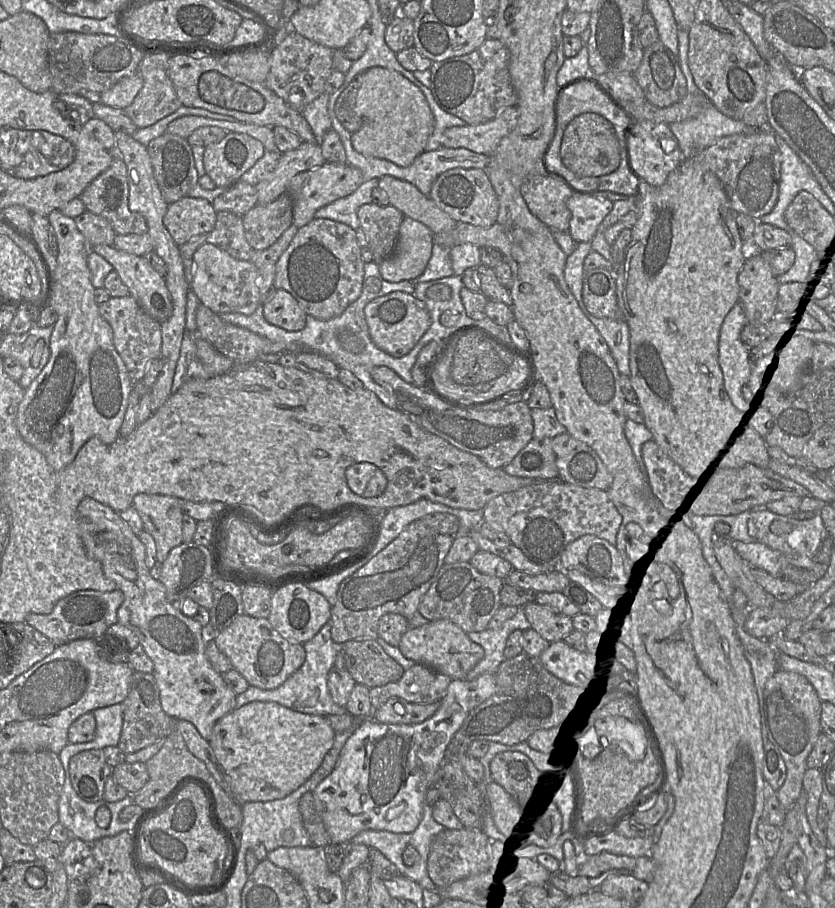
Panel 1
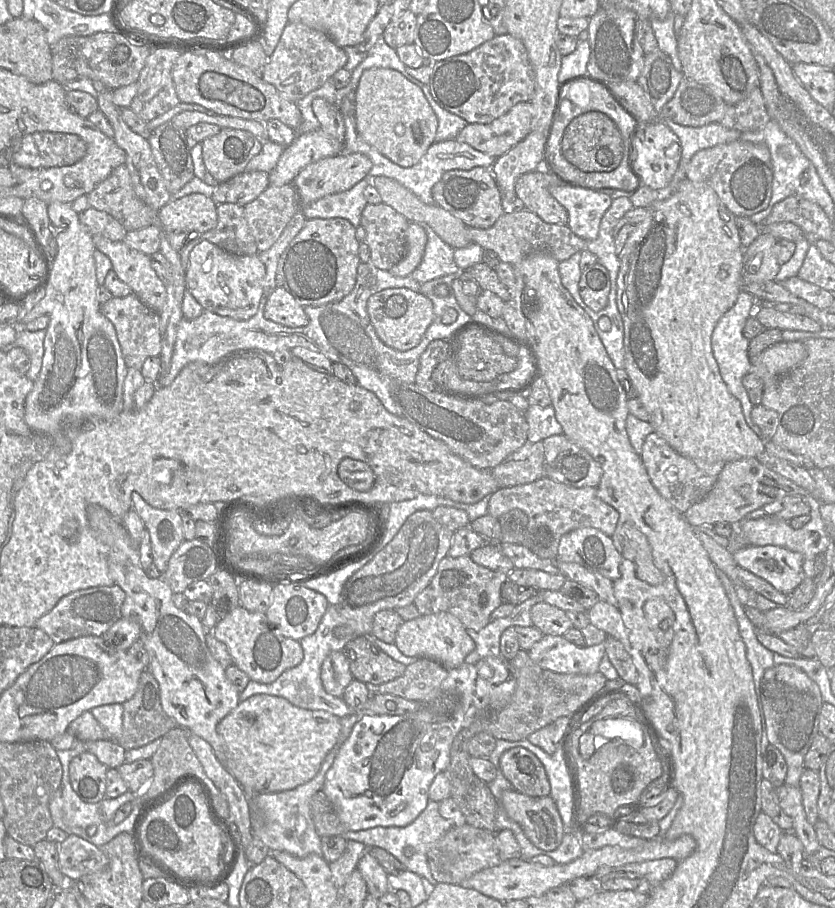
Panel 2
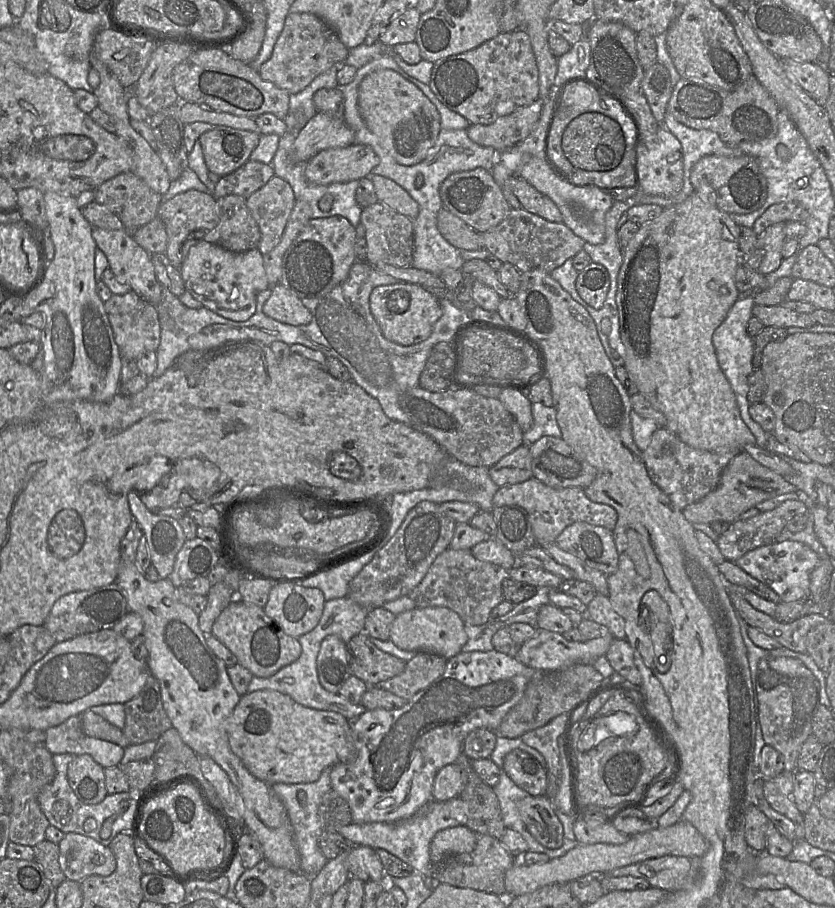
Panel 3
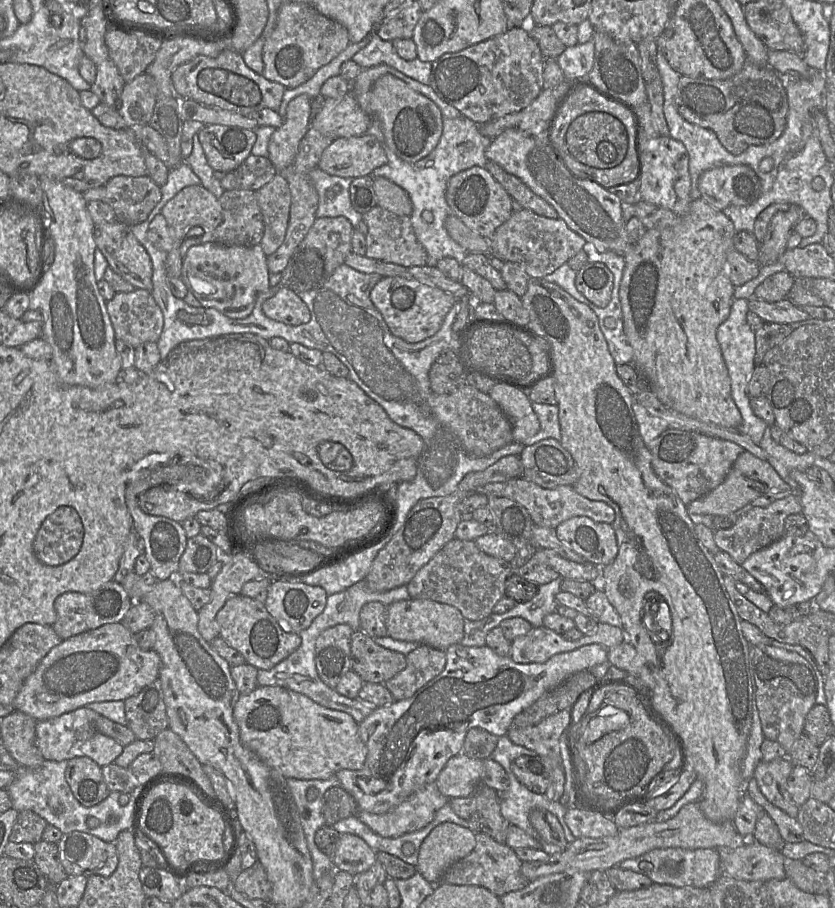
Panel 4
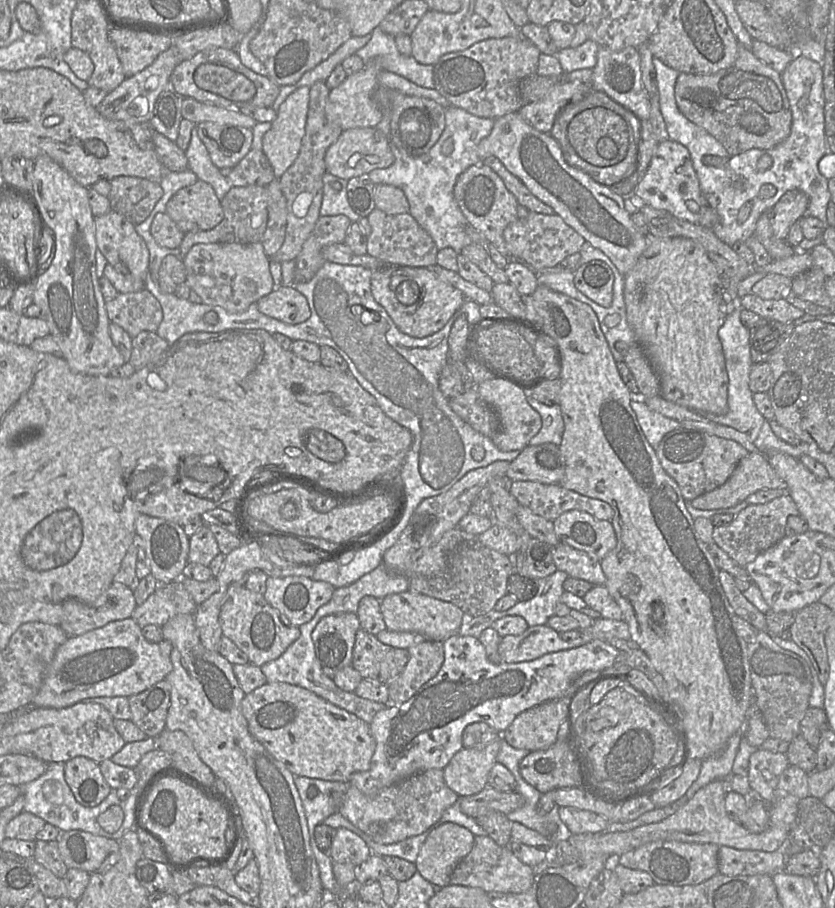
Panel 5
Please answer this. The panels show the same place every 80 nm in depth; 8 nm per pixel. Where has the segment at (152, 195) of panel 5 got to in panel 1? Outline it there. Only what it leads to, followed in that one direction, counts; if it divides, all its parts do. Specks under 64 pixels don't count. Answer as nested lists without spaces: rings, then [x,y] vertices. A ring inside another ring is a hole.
[[[115,155],[111,165],[89,184],[79,198],[87,211],[105,218],[117,235],[148,232],[145,218],[139,213],[132,212],[129,208],[127,166],[118,155]]]

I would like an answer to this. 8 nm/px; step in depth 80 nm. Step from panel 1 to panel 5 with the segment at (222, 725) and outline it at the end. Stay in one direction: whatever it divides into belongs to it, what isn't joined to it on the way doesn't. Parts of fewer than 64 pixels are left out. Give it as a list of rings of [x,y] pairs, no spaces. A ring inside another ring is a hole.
[[[283,682],[266,683],[245,695],[241,711],[251,735],[295,776],[348,783],[353,773],[370,768],[376,743],[369,724],[303,687]]]

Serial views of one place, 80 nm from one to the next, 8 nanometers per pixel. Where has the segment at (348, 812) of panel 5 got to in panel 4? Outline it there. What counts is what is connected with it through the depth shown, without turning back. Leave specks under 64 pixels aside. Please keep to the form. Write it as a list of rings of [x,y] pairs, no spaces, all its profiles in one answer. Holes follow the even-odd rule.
[[[435,782],[420,788],[384,814],[358,810],[355,816],[376,834],[397,838],[421,830],[450,799],[438,790]]]

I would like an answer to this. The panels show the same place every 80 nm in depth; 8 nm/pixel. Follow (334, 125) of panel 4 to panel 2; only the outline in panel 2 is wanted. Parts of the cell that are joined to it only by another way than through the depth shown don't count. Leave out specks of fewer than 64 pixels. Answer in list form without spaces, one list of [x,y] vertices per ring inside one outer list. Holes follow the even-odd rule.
[[[321,129],[297,133],[293,143],[283,150],[275,169],[269,174],[269,185],[290,185],[303,168],[341,151],[343,144],[327,136]]]

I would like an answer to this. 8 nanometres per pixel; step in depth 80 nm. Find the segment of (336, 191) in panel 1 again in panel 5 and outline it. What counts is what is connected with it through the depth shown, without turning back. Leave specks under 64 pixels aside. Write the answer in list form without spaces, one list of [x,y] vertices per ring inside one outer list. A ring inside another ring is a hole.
[[[376,127],[353,128],[342,131],[339,138],[325,154],[327,173],[341,179],[349,180],[363,174],[369,174],[375,169],[390,167],[395,157],[390,148],[390,140]]]

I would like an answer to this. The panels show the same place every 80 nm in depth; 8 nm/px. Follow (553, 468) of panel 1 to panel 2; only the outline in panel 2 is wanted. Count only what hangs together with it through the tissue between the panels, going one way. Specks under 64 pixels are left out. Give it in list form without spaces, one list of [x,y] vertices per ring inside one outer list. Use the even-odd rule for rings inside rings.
[[[526,441],[490,471],[500,488],[527,484],[545,477],[543,441]]]

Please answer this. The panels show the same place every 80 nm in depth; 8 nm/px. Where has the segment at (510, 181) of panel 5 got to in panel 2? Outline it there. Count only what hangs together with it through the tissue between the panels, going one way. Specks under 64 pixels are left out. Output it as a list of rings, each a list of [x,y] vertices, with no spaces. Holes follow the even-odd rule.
[[[538,169],[536,171],[520,176],[515,184],[517,197],[523,202],[524,208],[535,213],[543,221],[556,225],[568,225],[567,210],[551,195],[550,187],[563,184],[557,175],[548,169]]]

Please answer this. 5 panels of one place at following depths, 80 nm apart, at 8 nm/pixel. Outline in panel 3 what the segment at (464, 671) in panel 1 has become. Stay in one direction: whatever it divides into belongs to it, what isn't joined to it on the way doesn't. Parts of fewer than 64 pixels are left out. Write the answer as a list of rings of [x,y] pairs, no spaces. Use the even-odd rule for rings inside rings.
[[[416,607],[395,616],[390,628],[390,640],[402,650],[430,652],[448,660],[462,651],[468,636],[464,622],[453,610],[446,607]]]

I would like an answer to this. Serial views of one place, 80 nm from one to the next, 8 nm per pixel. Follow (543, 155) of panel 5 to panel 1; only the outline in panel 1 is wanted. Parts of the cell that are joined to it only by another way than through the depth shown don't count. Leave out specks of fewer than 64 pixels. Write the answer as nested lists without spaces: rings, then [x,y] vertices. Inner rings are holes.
[[[574,194],[567,200],[571,211],[569,233],[577,243],[591,242],[599,225],[611,212],[613,202],[607,198]]]

